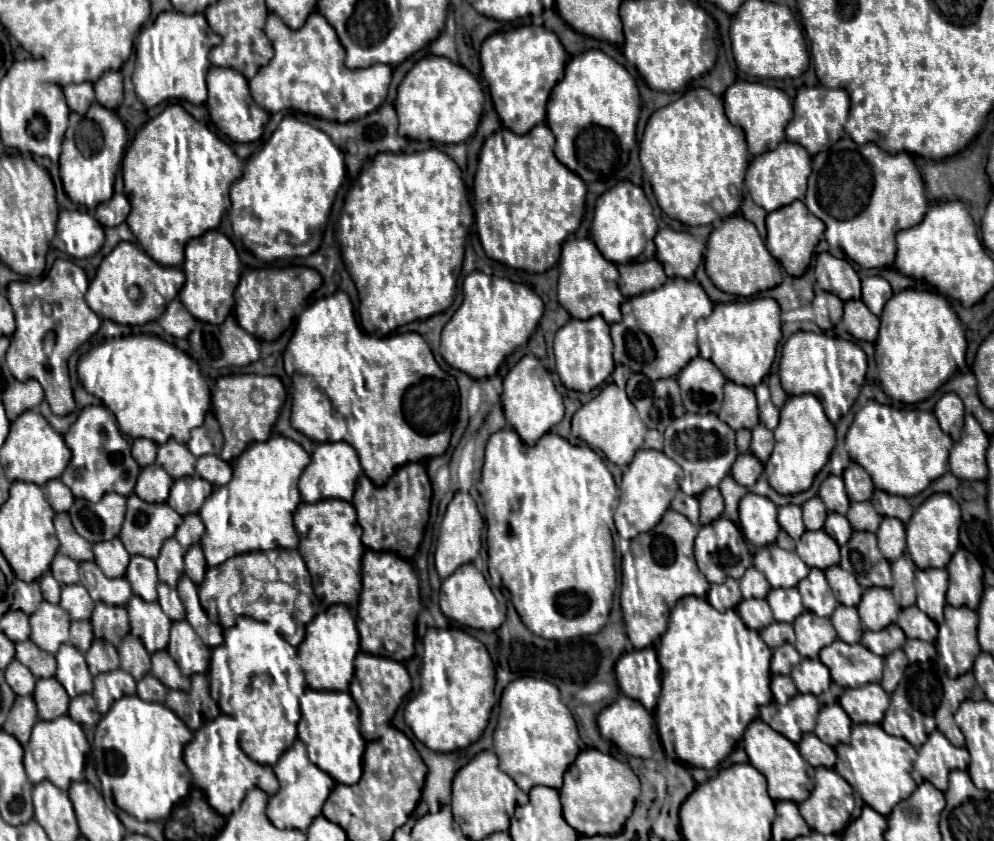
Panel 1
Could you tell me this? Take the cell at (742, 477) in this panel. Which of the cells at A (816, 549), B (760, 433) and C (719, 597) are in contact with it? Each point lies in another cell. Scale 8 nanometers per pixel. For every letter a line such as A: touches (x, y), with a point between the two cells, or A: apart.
A: apart
B: touches (756, 456)
C: apart

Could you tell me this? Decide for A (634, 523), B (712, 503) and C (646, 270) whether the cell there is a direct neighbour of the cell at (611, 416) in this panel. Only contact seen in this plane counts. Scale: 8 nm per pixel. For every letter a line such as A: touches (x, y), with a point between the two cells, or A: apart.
A: touches (633, 457)
B: apart
C: apart

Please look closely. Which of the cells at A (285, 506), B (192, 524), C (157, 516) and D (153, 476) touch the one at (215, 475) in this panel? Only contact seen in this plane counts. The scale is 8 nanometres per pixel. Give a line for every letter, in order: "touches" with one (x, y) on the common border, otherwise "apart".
A: touches (230, 478)
B: apart
C: apart
D: apart

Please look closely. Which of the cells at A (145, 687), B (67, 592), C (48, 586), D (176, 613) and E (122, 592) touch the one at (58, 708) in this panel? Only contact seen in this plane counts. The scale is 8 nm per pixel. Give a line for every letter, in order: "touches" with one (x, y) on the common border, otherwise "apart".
A: apart
B: apart
C: apart
D: apart
E: apart

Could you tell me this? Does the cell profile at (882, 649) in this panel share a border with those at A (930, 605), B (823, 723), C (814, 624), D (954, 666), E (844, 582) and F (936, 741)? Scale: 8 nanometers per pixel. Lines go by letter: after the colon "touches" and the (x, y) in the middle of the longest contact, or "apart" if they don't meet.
A: apart
B: apart
C: apart
D: apart
E: apart
F: apart

